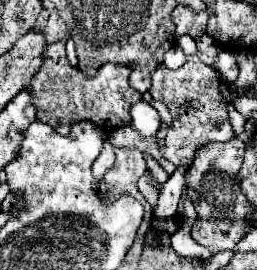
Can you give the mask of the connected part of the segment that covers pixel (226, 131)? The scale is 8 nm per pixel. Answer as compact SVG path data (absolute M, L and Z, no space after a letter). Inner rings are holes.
M188 58L178 70L158 66L152 74L150 94L168 106L172 114L172 126L166 134L166 158L174 166L190 166L194 162L196 148L206 142L228 142L234 138L234 128L228 120L228 100L220 92L220 74L198 58Z

